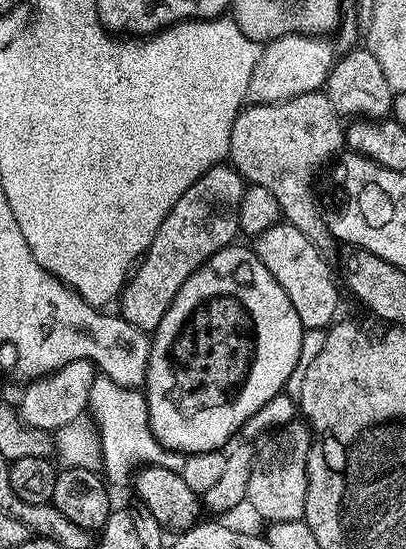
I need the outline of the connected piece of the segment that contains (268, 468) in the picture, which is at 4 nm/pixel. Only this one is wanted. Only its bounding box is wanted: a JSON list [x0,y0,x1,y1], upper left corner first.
[245,419,313,523]

